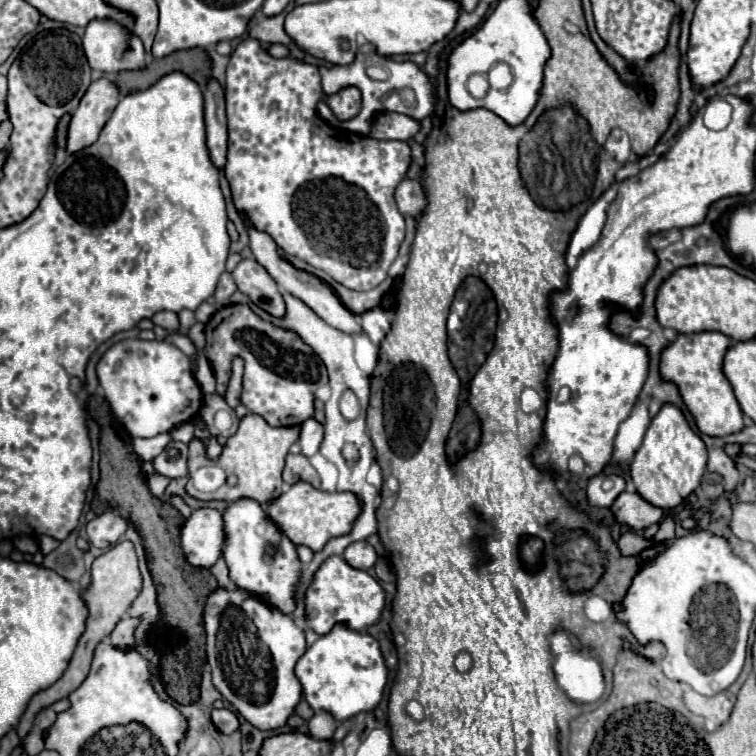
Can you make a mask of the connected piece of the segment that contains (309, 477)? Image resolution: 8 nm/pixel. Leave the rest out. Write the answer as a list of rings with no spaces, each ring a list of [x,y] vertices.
[[[288,455],[286,467],[284,467],[284,481],[288,485],[294,485],[298,481],[306,481],[312,487],[320,487],[318,471],[310,465],[310,461],[304,455]]]

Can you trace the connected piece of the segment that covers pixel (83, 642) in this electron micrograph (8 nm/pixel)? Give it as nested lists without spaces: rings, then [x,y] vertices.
[[[120,541],[118,545],[114,545],[110,551],[106,551],[102,557],[98,557],[94,563],[92,563],[92,579],[90,579],[90,585],[88,589],[84,589],[82,593],[82,599],[88,607],[88,617],[86,617],[86,627],[84,627],[84,633],[82,637],[78,639],[78,645],[74,649],[74,655],[70,659],[70,665],[68,669],[64,671],[64,675],[54,683],[50,685],[48,689],[42,689],[38,691],[24,715],[20,717],[20,723],[16,727],[18,735],[20,737],[26,737],[28,731],[34,727],[34,715],[42,709],[42,707],[48,707],[52,705],[54,701],[58,699],[64,699],[68,697],[82,681],[84,677],[88,675],[88,669],[90,669],[90,661],[92,661],[92,653],[94,653],[94,647],[110,635],[110,631],[114,629],[114,625],[120,621],[120,617],[126,613],[126,609],[132,605],[132,601],[136,599],[136,595],[140,593],[140,587],[142,587],[142,575],[138,571],[138,561],[136,561],[136,551],[134,551],[134,545],[130,541]]]

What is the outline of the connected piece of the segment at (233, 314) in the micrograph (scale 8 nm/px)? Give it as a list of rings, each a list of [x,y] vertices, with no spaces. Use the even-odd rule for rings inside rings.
[[[226,305],[206,323],[206,357],[216,375],[218,393],[230,379],[232,357],[236,355],[246,361],[240,401],[248,411],[262,415],[272,427],[294,427],[314,415],[314,391],[328,383],[328,371],[298,333],[264,321],[248,305]]]

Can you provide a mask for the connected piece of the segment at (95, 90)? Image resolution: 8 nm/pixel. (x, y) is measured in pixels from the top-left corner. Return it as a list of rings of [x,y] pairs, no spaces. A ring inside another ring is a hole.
[[[106,77],[98,79],[88,87],[78,109],[72,113],[72,121],[68,127],[68,143],[66,143],[68,155],[90,147],[98,139],[104,123],[108,121],[118,101],[120,101],[118,89]]]

